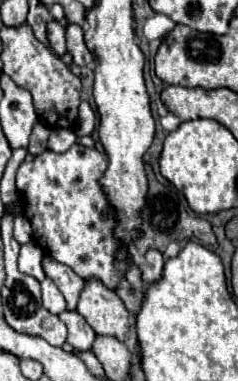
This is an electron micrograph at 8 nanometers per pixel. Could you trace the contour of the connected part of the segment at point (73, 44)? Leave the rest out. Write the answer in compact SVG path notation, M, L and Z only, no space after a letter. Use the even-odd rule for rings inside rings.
M67 25L67 51L73 57L73 63L79 67L93 67L95 59L89 53L85 41L83 41L83 29L79 25Z

